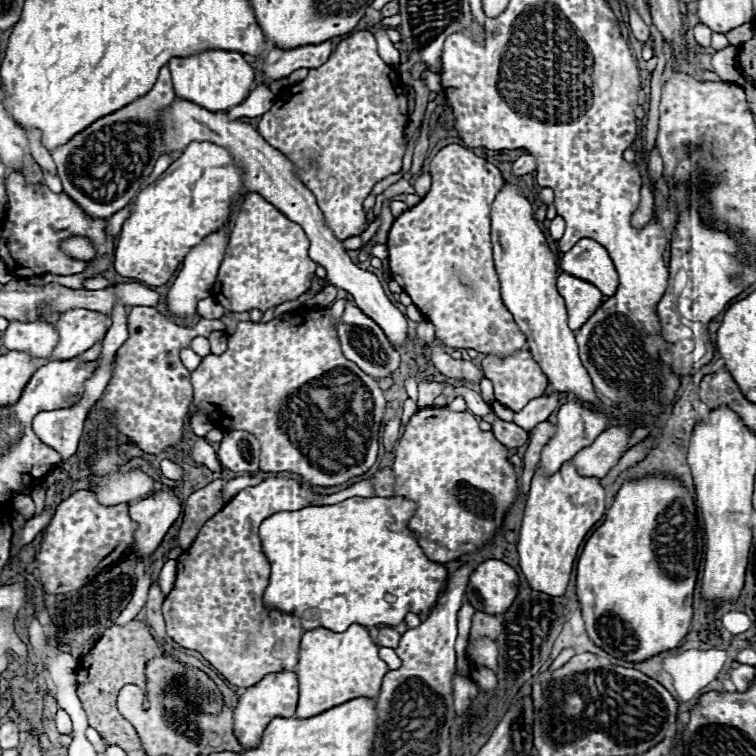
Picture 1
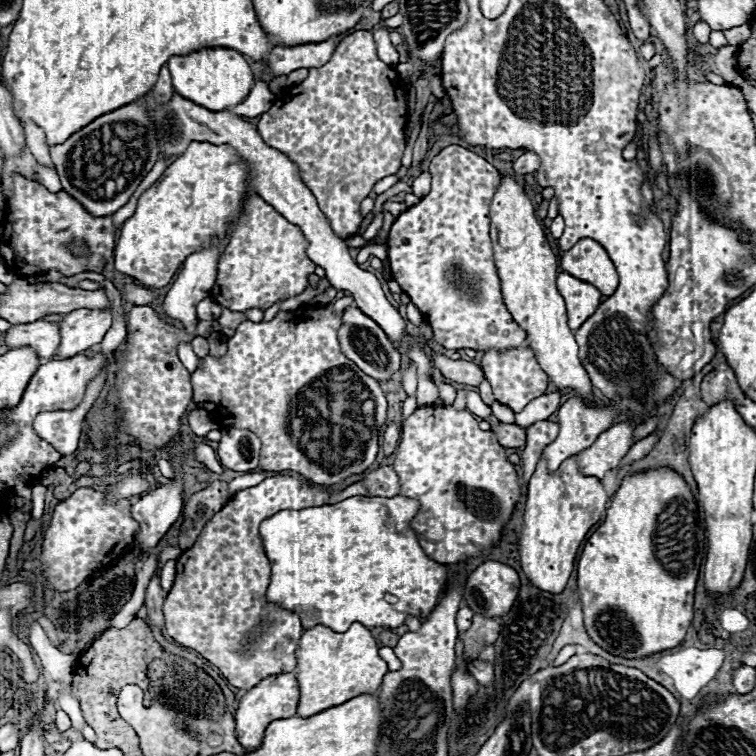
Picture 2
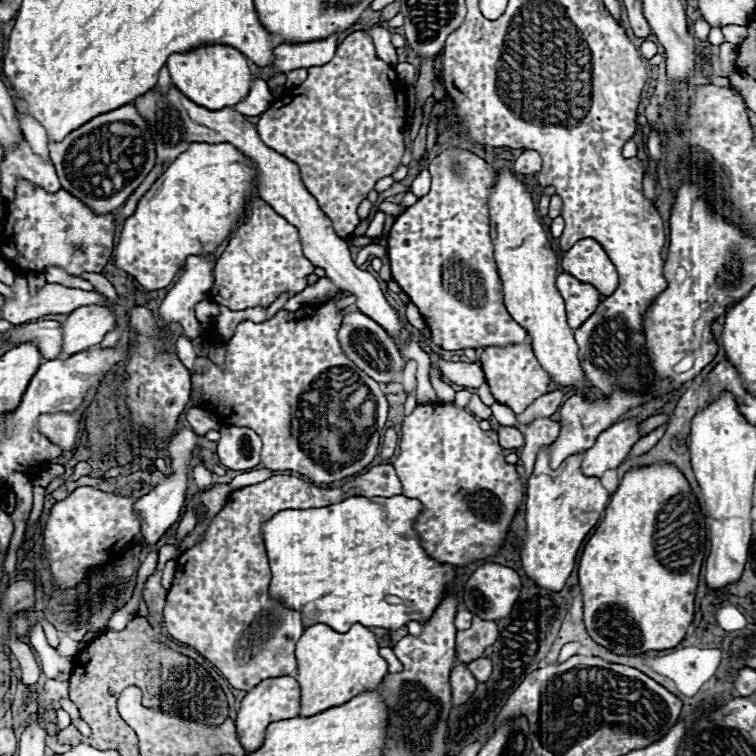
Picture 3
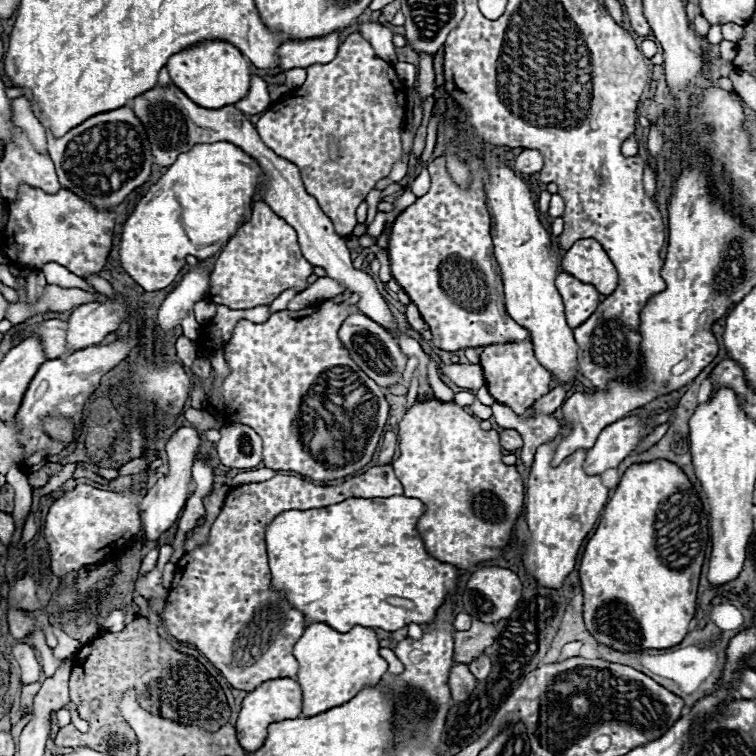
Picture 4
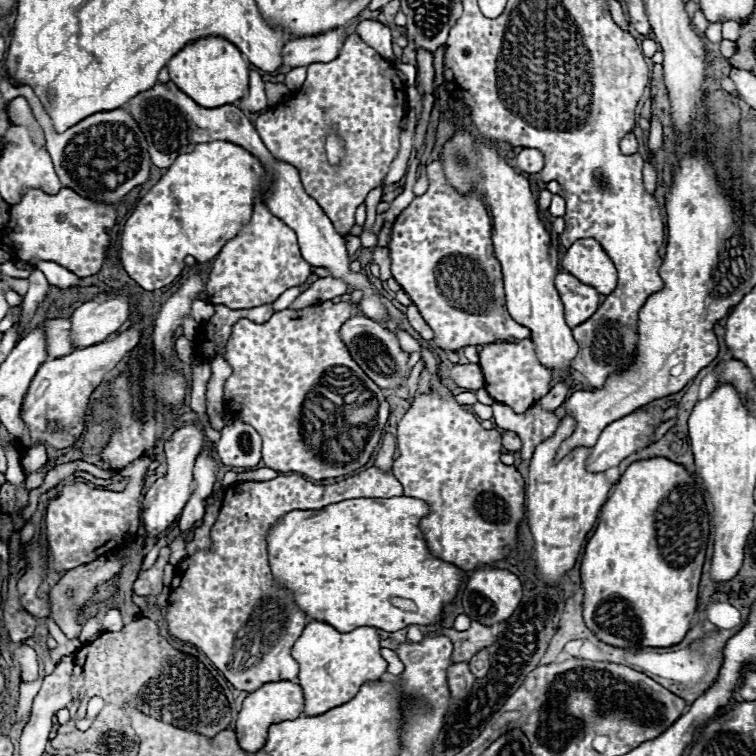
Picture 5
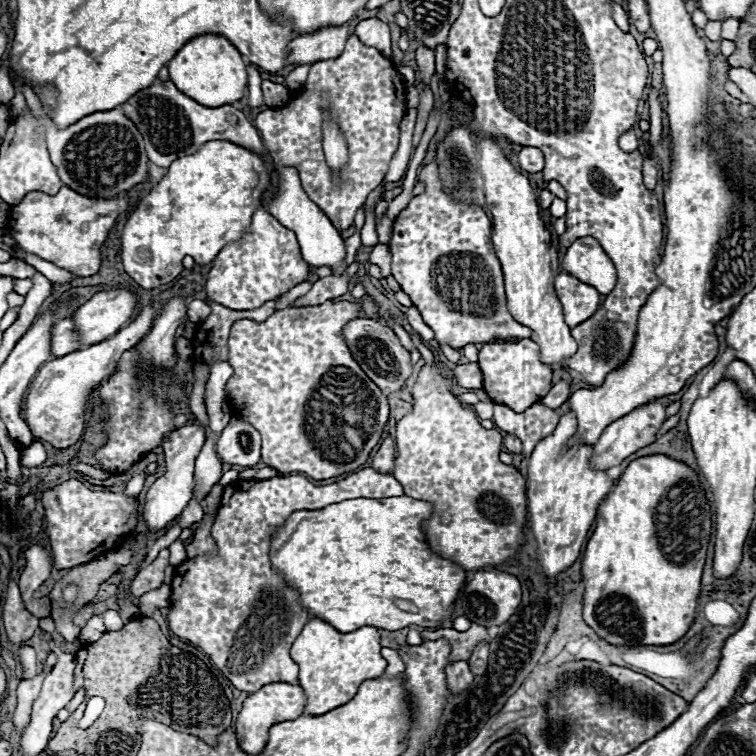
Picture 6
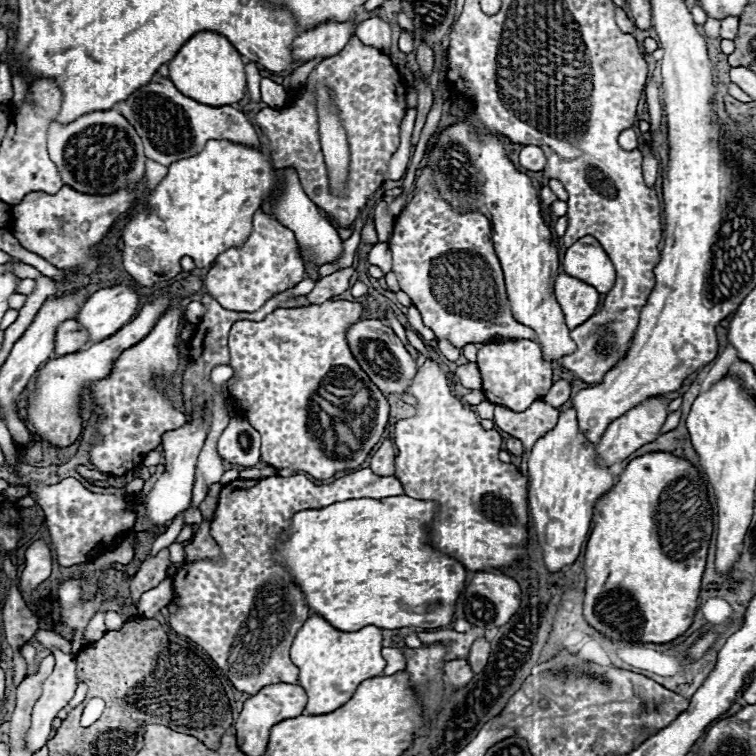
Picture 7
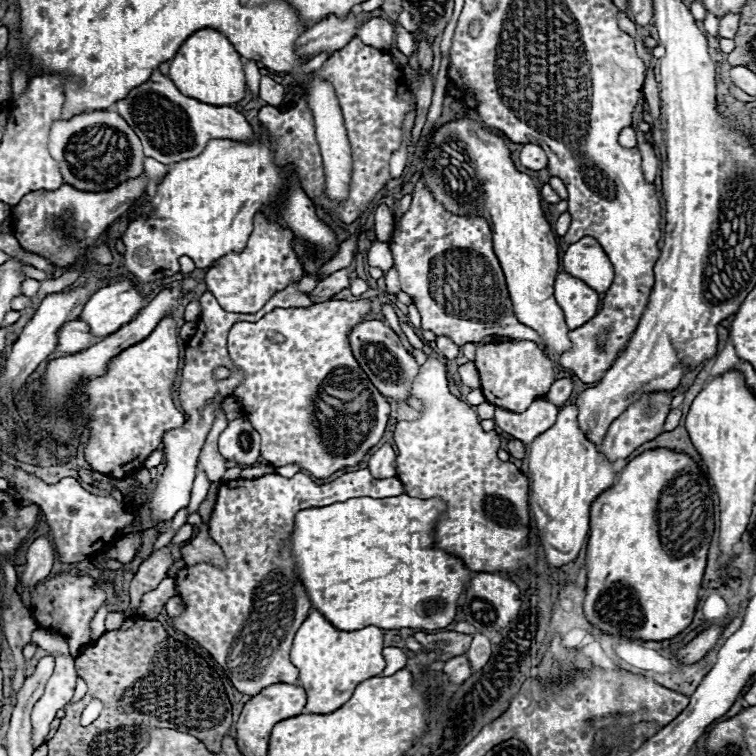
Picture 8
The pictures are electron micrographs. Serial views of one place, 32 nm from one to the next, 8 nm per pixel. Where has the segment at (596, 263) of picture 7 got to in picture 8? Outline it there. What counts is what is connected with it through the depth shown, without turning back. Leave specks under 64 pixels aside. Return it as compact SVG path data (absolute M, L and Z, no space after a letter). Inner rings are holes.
M584 236L572 244L564 254L562 266L568 274L584 280L600 294L606 292L614 282L614 268L598 240L592 236Z

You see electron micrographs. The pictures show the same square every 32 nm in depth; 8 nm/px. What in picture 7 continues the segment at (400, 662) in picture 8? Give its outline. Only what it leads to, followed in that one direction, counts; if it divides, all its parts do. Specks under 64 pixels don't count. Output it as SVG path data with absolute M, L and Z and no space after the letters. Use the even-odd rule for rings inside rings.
M382 648L382 656L388 662L388 666L384 670L384 676L392 676L392 674L404 670L406 662L404 662L404 656L402 656L402 652L398 648Z

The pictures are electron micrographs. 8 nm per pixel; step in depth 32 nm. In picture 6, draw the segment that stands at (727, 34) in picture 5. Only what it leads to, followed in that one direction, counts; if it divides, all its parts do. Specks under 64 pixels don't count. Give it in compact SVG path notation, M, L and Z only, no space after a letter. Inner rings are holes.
M724 20L722 22L722 38L724 40L736 40L738 36L738 20Z

